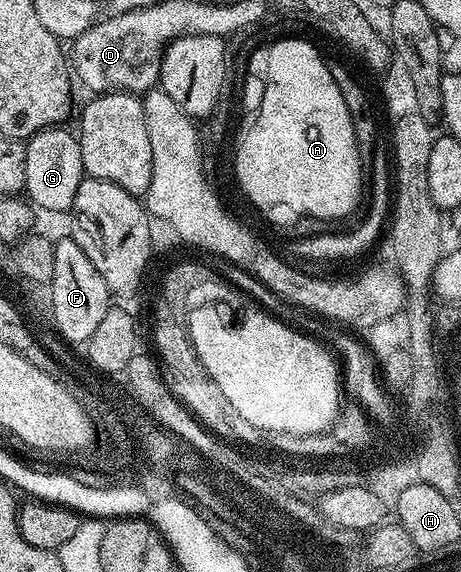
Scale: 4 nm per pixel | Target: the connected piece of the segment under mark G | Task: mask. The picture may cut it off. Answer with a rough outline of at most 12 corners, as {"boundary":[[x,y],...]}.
{"boundary":[[67,126],[25,144],[25,196],[71,212],[85,179],[79,137]]}

